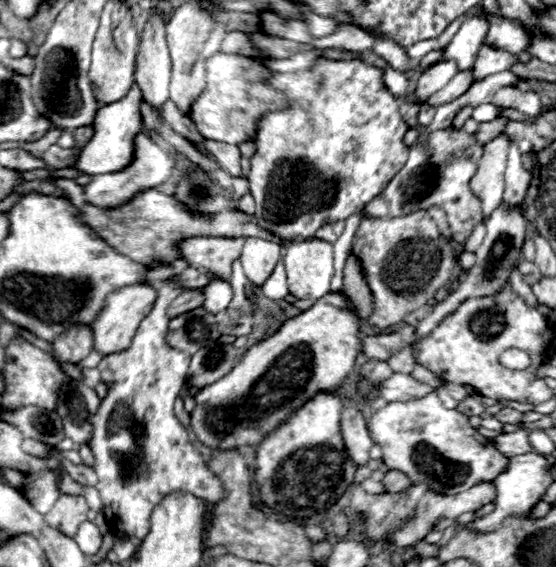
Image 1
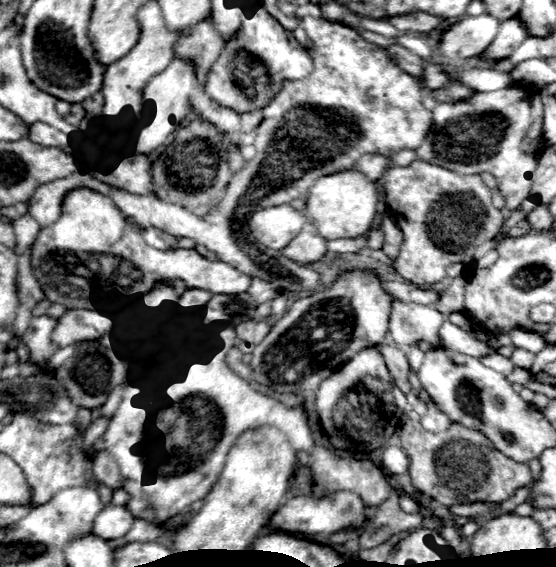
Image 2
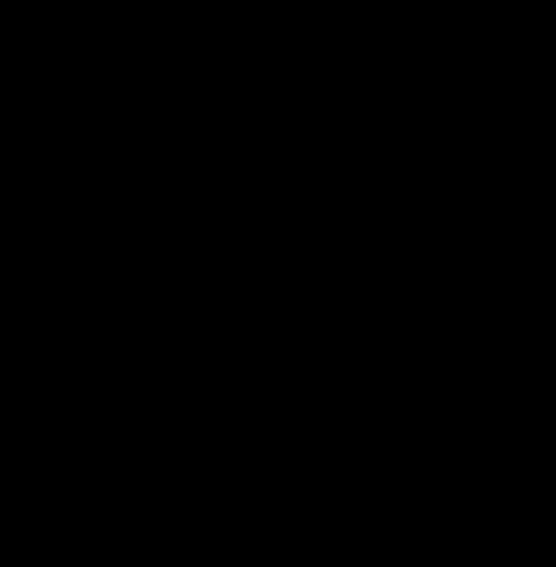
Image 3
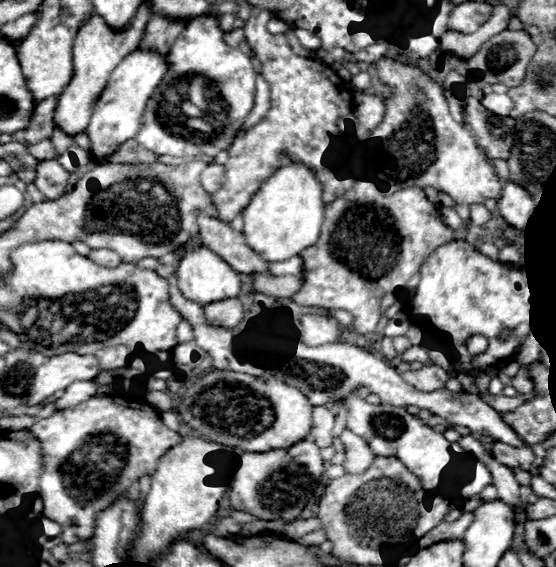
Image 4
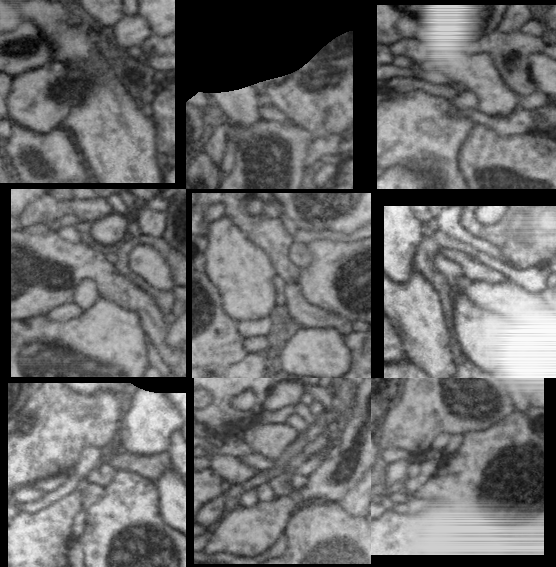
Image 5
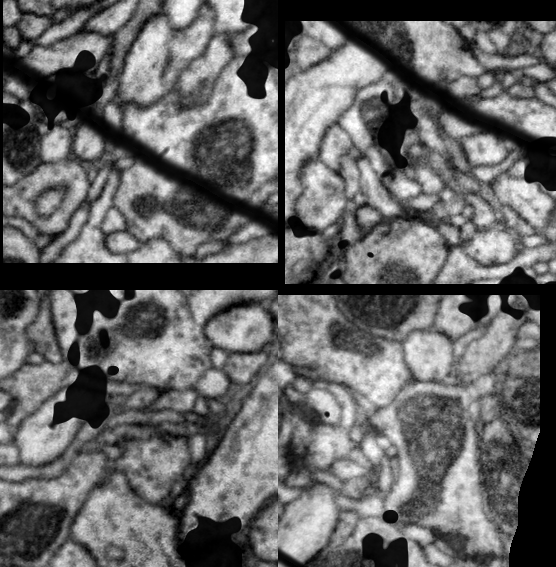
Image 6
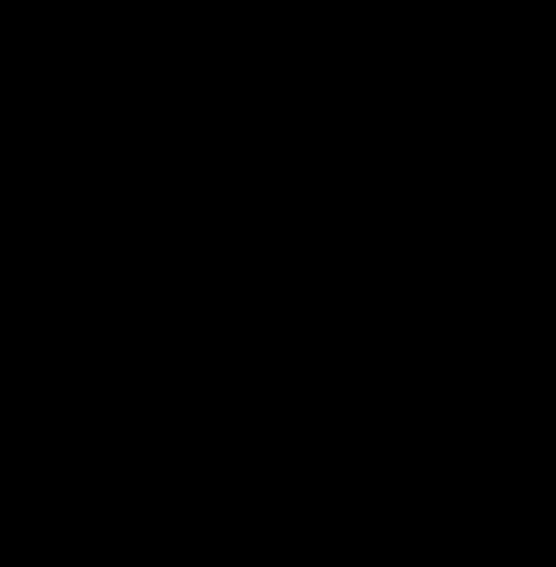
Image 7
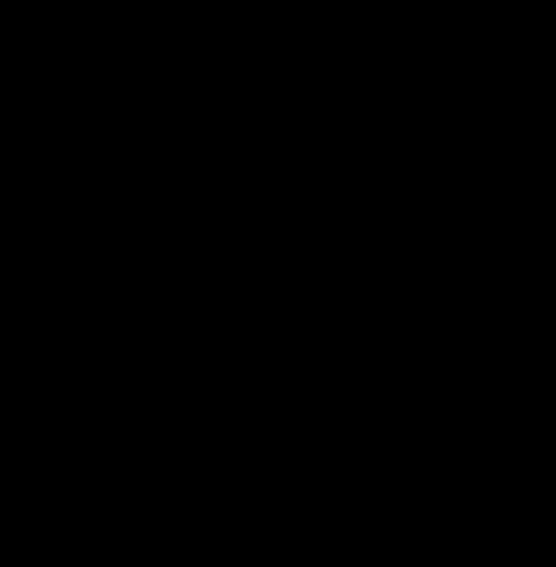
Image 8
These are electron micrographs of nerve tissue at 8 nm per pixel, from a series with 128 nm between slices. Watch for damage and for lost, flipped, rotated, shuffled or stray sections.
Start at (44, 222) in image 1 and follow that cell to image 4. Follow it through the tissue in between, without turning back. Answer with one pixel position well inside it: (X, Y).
(58, 304)

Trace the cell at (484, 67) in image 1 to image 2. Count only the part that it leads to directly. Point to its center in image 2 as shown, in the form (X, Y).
(540, 14)

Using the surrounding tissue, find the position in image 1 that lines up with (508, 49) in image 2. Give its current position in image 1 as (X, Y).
(473, 83)

